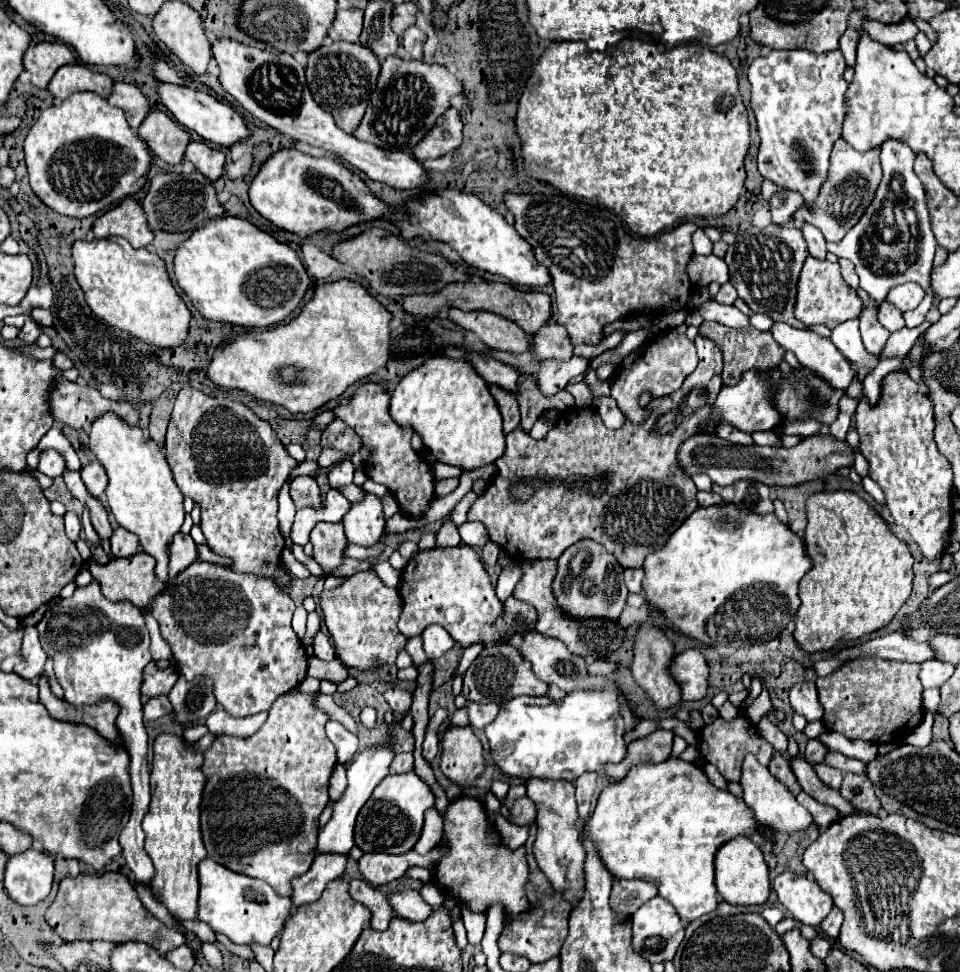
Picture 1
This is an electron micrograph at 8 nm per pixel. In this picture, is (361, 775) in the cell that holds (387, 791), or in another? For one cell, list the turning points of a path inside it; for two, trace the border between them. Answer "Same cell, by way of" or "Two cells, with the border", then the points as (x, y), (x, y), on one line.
Two cells, with the border (355, 845), (354, 828), (362, 806), (370, 799), (376, 786), (379, 786), (380, 782), (391, 774)

